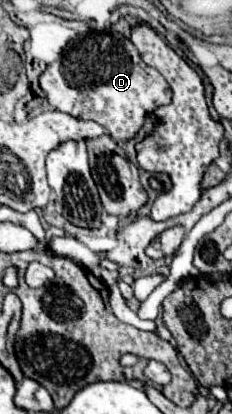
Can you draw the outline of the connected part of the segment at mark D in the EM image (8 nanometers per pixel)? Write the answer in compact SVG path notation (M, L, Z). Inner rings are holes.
M116 30L92 32L72 40L62 58L42 72L40 88L50 106L74 118L102 124L116 142L132 140L142 130L148 114L172 100L164 76L144 64L136 46Z

